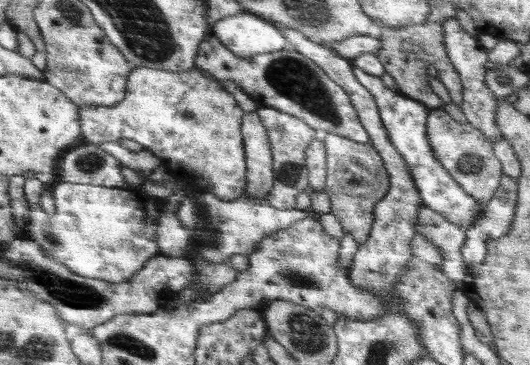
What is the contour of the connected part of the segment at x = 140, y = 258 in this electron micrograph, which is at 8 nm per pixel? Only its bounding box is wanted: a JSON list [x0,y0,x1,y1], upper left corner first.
[25,180,164,282]

